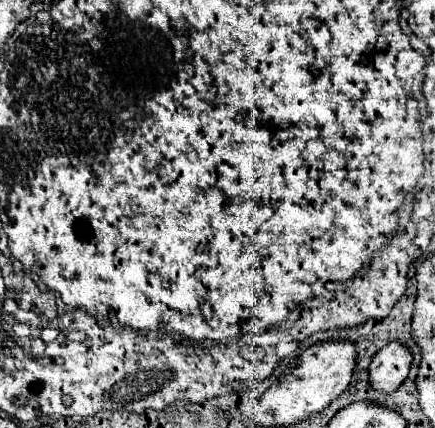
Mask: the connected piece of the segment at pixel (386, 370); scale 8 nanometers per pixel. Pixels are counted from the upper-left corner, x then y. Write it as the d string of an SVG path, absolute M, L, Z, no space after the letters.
M401 342L385 344L369 366L369 382L383 394L391 394L407 378L413 362L413 354Z

